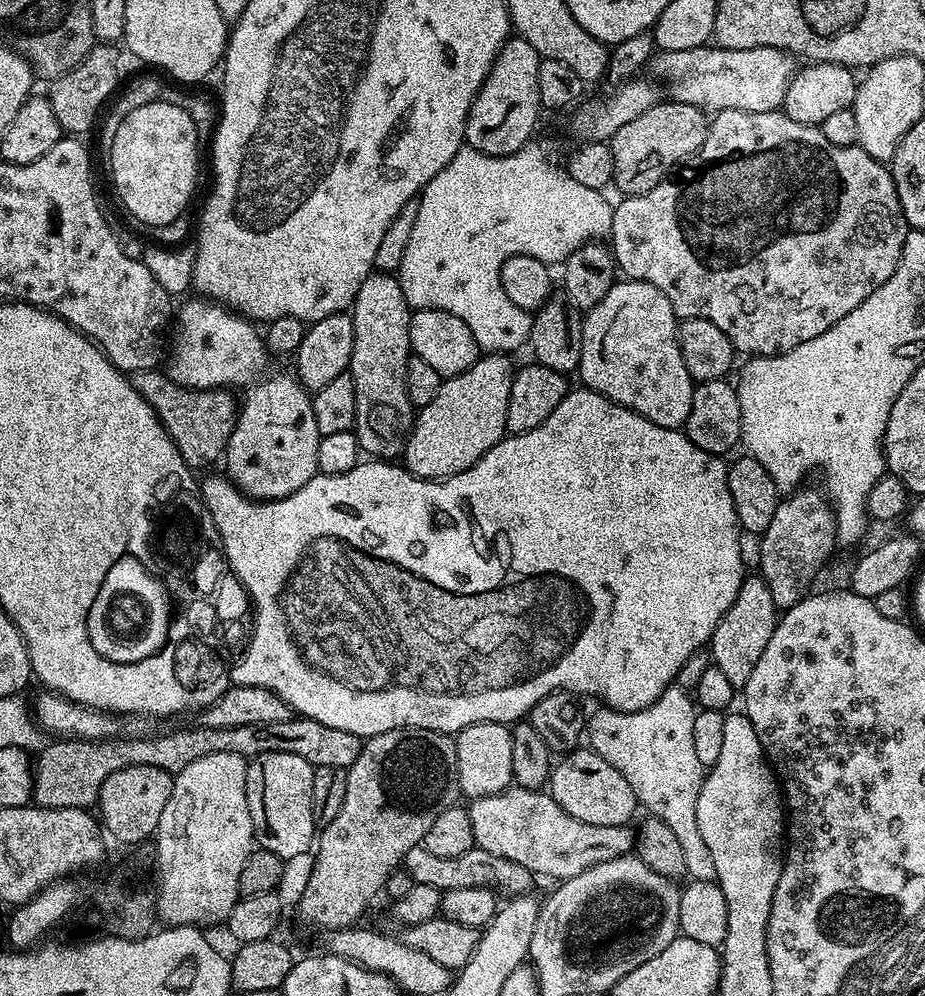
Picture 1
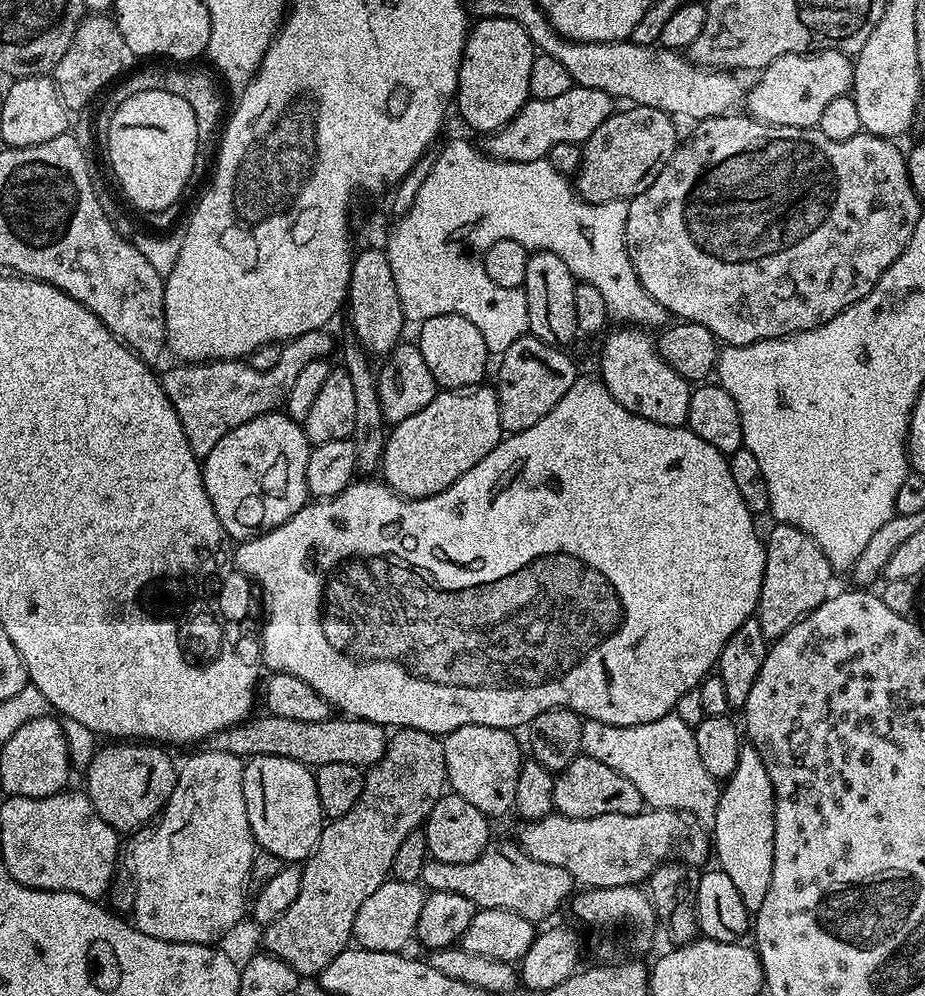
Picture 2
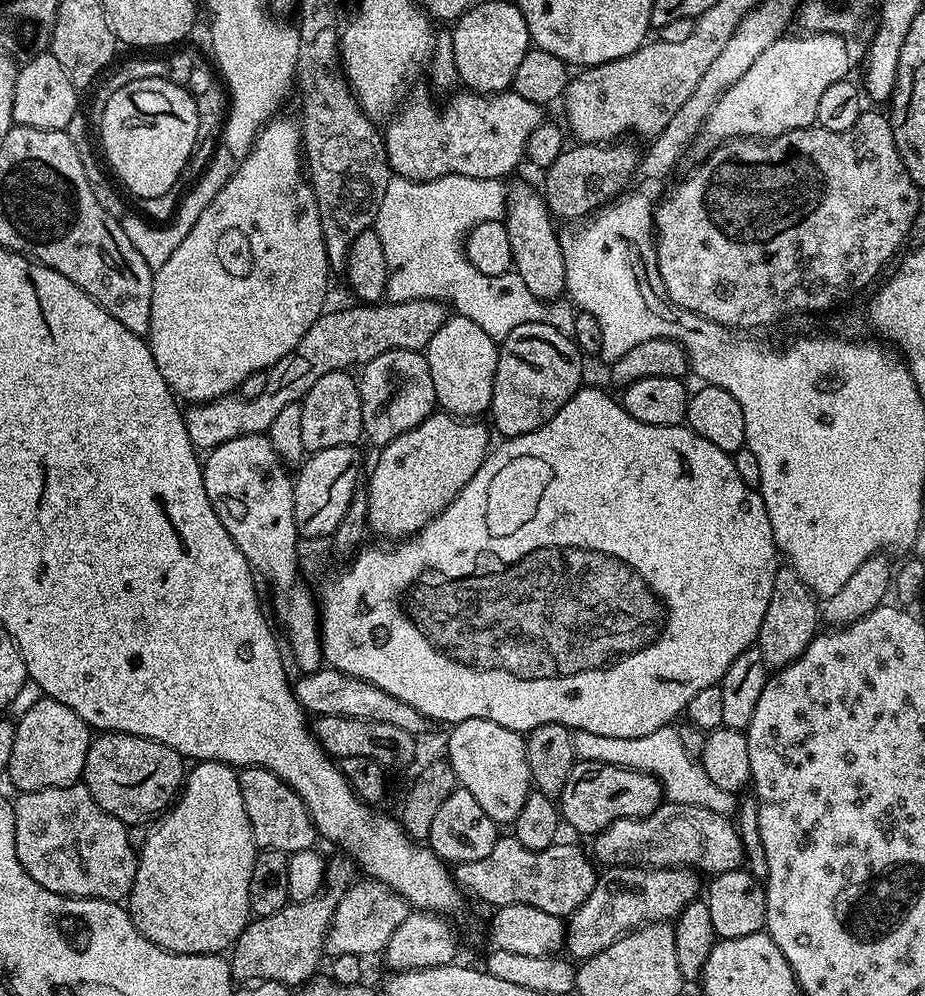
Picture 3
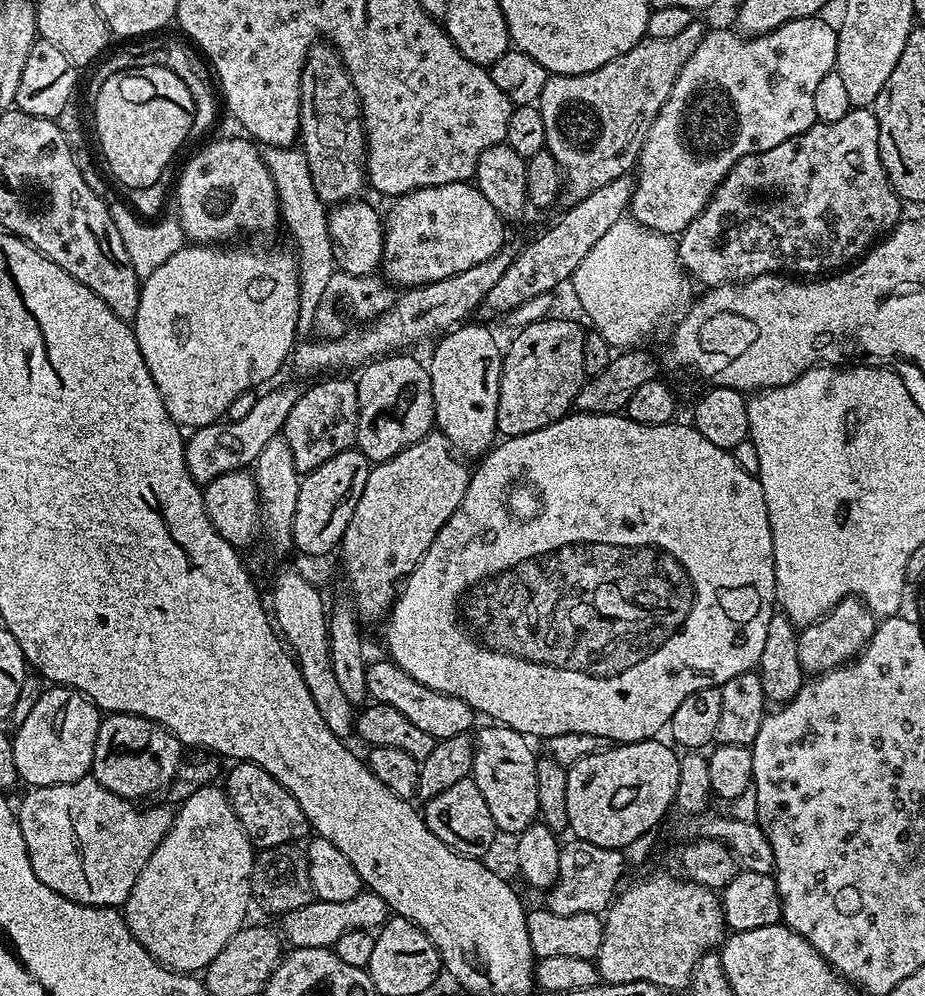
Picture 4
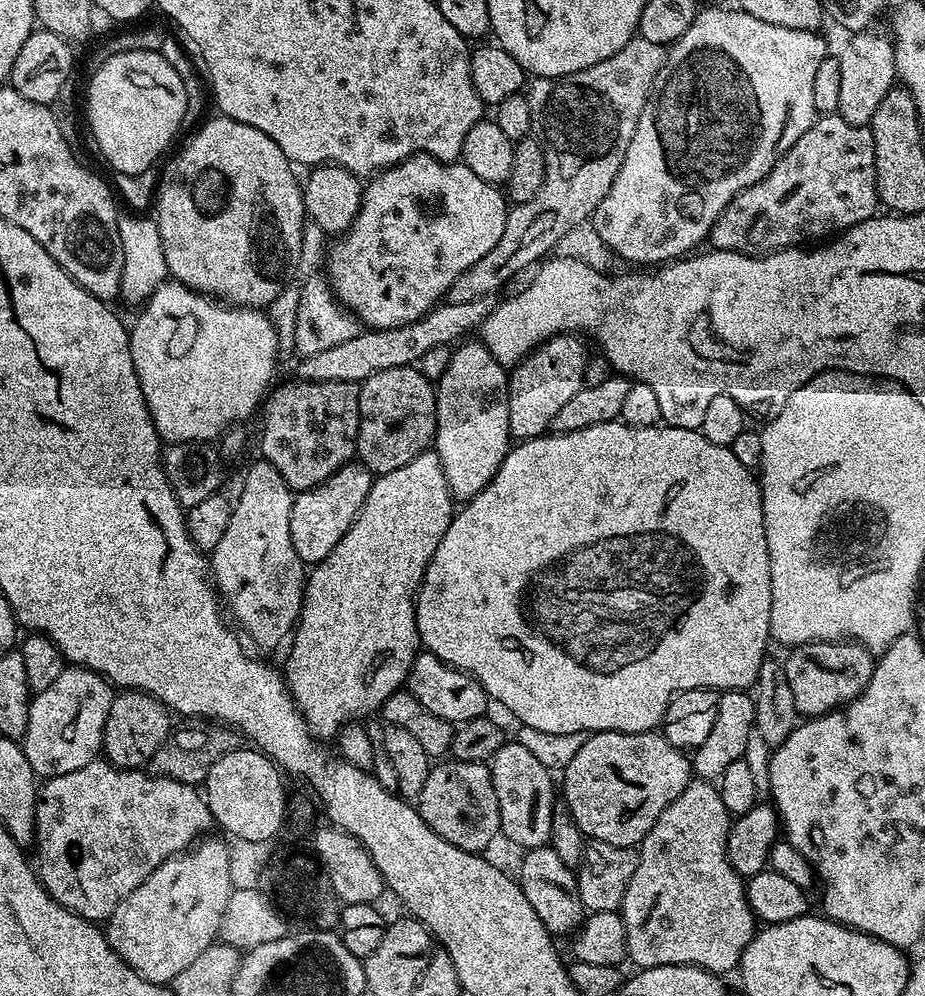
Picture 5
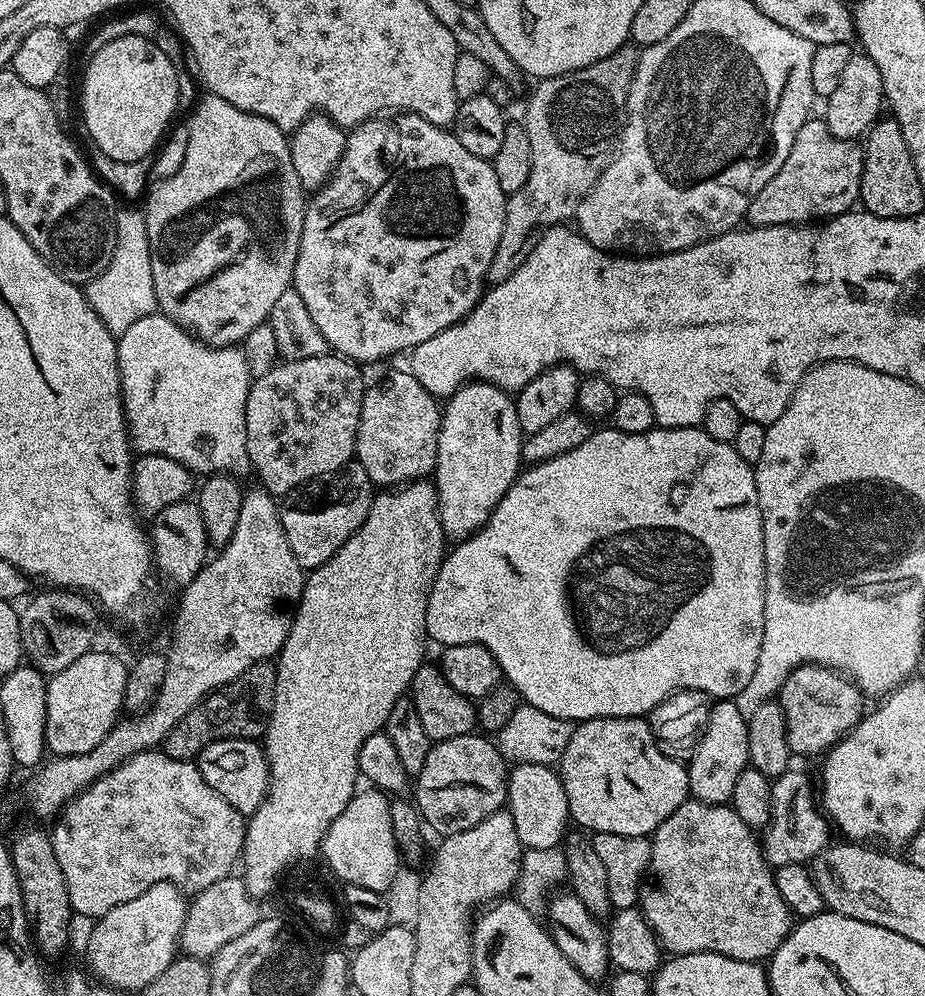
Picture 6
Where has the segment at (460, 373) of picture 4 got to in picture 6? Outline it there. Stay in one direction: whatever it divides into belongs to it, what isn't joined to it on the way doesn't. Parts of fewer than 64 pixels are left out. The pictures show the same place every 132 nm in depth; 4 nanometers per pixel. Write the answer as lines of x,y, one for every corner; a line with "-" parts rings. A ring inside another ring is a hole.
469,382
447,397
440,417
434,473
445,537
465,540
487,522
522,471
521,443
515,399
498,386

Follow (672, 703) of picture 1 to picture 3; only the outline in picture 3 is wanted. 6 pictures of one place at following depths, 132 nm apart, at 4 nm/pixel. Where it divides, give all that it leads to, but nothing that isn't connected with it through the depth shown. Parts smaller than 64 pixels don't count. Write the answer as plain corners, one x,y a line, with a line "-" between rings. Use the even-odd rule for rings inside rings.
675,727
659,728
654,734
642,738
605,738
602,734
590,734
590,730
575,730
572,734
577,761
602,762
619,768
633,768
655,776
662,789
662,796
669,804
702,806
702,810
714,810
714,814
731,817
738,808
737,793
727,792
706,775
699,759
686,754
682,738

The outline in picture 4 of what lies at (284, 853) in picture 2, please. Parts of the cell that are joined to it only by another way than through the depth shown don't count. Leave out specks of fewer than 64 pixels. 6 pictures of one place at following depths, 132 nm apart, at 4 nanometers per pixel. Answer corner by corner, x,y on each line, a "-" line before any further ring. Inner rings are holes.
243,762
233,763
231,767
228,784
226,783
228,800
232,804
234,814
238,814
238,822
242,822
242,830
246,830
248,840
253,846
257,849
282,846
303,841
309,835
310,825
304,811
274,777
266,774
266,770
256,764

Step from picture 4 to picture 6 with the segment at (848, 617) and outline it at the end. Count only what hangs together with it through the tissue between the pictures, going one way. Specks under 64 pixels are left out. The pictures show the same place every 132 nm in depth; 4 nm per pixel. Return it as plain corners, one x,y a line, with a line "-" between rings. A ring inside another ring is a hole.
804,664
788,675
778,693
778,702
786,714
786,738
792,753
820,758
855,728
862,719
866,700
855,683
835,668

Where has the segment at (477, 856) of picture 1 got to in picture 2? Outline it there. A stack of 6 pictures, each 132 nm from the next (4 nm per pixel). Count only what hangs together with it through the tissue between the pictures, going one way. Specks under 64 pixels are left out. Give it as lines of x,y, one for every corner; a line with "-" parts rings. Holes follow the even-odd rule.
493,843
474,862
442,862
429,858
420,875
423,887
434,892
453,892
462,894
462,898
470,898
477,909
497,908
498,910
514,910
514,914
522,914
522,918
533,922
541,922
547,916
552,916
560,908
564,899
567,901
574,892
572,875
562,866
550,866
546,862
538,862
530,858
520,849
519,843

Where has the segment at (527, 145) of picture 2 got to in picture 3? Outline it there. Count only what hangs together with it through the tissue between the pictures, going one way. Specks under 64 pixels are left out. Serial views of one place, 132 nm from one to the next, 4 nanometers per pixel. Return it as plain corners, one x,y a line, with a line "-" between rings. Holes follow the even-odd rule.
456,90
445,99
449,100
440,112
426,93
415,92
403,101
399,115
387,121
388,132
386,128
383,133
388,167
408,180
433,180
450,174
491,180
508,178
520,160
522,164
526,140
542,122
541,105
526,102
511,90
495,94

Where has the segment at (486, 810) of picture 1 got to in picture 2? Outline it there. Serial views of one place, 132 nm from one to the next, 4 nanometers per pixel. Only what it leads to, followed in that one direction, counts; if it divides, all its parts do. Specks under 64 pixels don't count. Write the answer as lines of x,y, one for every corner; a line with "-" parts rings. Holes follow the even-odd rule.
648,808
638,814
598,814
598,818
570,818
569,816
561,816
553,814
543,816
540,820
534,820
523,825
524,829
520,832
518,843
520,849
530,858
534,858
538,862
546,862
550,866
562,866
572,875
573,881
577,885
587,886
588,888
613,888
614,886
626,886
634,884
637,886
643,885
648,877
652,875
653,870
660,864
669,862
679,862
682,864
691,864
693,866
704,866
707,860
710,860
710,832
707,827
694,814
689,812
679,812
677,808

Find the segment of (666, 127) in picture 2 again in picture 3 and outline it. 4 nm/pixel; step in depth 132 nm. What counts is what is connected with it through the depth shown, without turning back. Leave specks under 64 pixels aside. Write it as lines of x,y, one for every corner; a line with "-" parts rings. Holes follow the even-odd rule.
576,142
573,143
573,148
572,145
565,147
564,152
554,158
554,162
543,173
544,188
542,187
542,195
553,217
583,221
601,206
615,201
629,187
627,184
631,182
632,176
634,178
637,175
637,165
642,156
640,152
636,153
634,145
624,143
628,142

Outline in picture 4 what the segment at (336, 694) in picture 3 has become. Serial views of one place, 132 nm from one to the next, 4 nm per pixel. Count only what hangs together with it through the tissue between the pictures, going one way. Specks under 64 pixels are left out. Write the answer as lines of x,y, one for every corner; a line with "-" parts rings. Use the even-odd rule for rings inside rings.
390,658
383,659
374,662
372,660
365,670
366,690
375,703
394,706
394,710
406,714
406,718
410,718
410,722
414,722
418,730
430,734
436,741
473,731
474,713
469,704
450,694
442,694
430,686
422,686
422,682
410,678
410,674
406,674
406,670
402,670

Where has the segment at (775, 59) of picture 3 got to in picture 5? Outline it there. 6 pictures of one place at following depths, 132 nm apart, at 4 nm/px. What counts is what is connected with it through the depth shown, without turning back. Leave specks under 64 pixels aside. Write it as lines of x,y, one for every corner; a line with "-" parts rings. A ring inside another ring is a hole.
739,7
732,8
704,8
697,11
694,22
690,22
690,30
682,34
667,49
662,70
654,78
652,97
646,102
642,114
638,118
638,126
634,130
634,138
630,138
630,146
626,146
626,158
622,158
622,166
614,178
614,186
610,186
610,194
598,202
596,211
590,217
590,225
596,231
596,236
608,248
613,248
624,260
629,260
632,266
660,266
677,258
684,258
693,250
699,249
700,243
707,241
712,234
714,222
726,210
726,206
742,190
754,186
778,162
778,158
818,118
814,106
814,74
818,66
822,66
824,59
830,55
830,48
826,41
820,37
819,31
790,30
786,26
770,26
770,22
762,22
762,18
754,18
748,12
740,11

